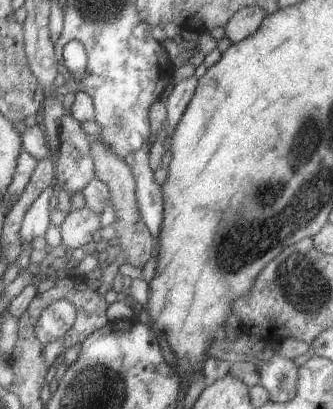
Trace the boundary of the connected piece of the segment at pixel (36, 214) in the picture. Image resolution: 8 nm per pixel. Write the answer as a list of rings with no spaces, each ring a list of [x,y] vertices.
[[[49,186],[41,197],[29,208],[25,219],[22,222],[19,235],[23,241],[33,241],[35,237],[45,237],[49,225],[51,225],[51,197],[56,193],[55,186]]]

